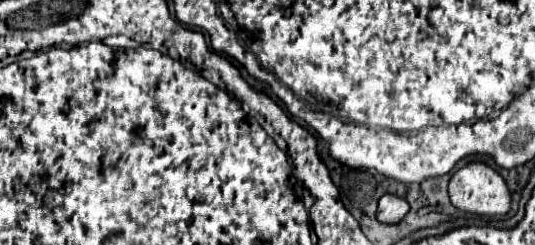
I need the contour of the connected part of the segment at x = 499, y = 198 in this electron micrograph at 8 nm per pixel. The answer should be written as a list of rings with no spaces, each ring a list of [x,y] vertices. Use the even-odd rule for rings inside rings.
[[[471,162],[453,174],[449,198],[457,210],[479,216],[499,216],[511,208],[511,194],[505,180],[483,162]]]

